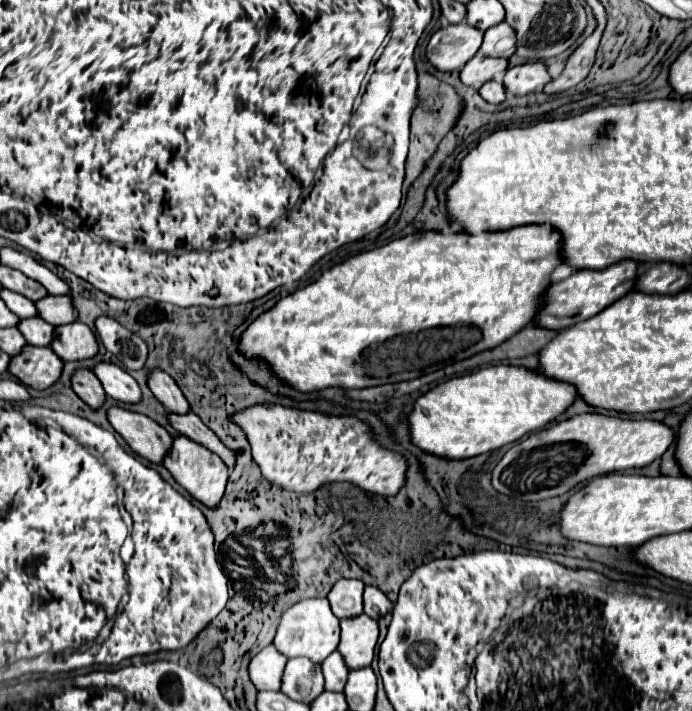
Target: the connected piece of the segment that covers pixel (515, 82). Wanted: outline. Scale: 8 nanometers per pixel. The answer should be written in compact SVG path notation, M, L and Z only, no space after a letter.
M527 62L521 66L509 68L503 80L505 88L517 96L525 96L529 92L543 90L543 86L549 82L551 82L551 76L543 62Z

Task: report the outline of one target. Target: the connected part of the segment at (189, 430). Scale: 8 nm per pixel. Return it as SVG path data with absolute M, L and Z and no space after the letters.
M189 412L189 414L185 414L185 416L173 416L173 414L169 414L169 422L171 422L171 426L173 426L179 434L183 434L183 436L187 436L189 440L193 440L193 442L205 446L207 450L215 452L229 468L235 466L235 452L231 452L231 448L227 448L227 446L215 436L215 432L211 432L211 428L205 428L205 424L201 422L201 418L199 418L195 412Z

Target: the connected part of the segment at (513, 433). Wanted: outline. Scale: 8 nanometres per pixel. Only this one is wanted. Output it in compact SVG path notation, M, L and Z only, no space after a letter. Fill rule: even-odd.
M497 364L481 368L473 374L451 378L427 394L423 394L409 416L411 424L411 440L421 450L443 456L443 458L471 458L489 450L497 450L509 442L515 442L523 438L529 432L541 430L547 424L551 424L557 416L561 416L573 402L577 400L577 388L573 384L549 378L543 372L529 370L525 366L509 366L509 364Z

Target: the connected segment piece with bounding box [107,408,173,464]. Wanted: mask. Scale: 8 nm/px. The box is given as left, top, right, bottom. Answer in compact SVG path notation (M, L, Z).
M109 408L107 416L115 432L121 434L135 454L153 464L163 464L167 452L173 446L173 438L163 426L143 414L123 408Z

